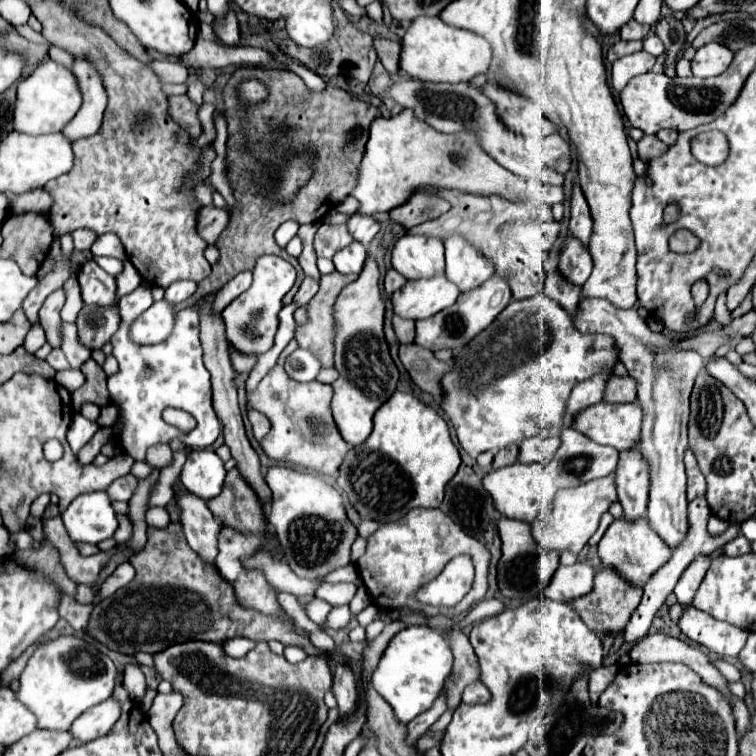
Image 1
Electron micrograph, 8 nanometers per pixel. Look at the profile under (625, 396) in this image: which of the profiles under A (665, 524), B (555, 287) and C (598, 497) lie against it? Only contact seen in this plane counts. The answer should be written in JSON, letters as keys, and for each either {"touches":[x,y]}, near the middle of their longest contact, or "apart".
{"A":{"touches":[636,385]},"B":"apart","C":"apart"}

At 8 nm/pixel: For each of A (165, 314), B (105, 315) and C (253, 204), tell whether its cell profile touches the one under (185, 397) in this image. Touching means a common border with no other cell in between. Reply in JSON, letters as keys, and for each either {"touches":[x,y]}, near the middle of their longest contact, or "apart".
{"A":{"touches":[149,344]},"B":{"touches":[119,324]},"C":{"touches":[188,306]}}

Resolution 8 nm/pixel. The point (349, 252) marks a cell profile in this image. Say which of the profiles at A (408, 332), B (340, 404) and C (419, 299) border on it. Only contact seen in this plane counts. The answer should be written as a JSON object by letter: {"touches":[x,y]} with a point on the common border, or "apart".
{"A":"apart","B":{"touches":[363,266]},"C":"apart"}

